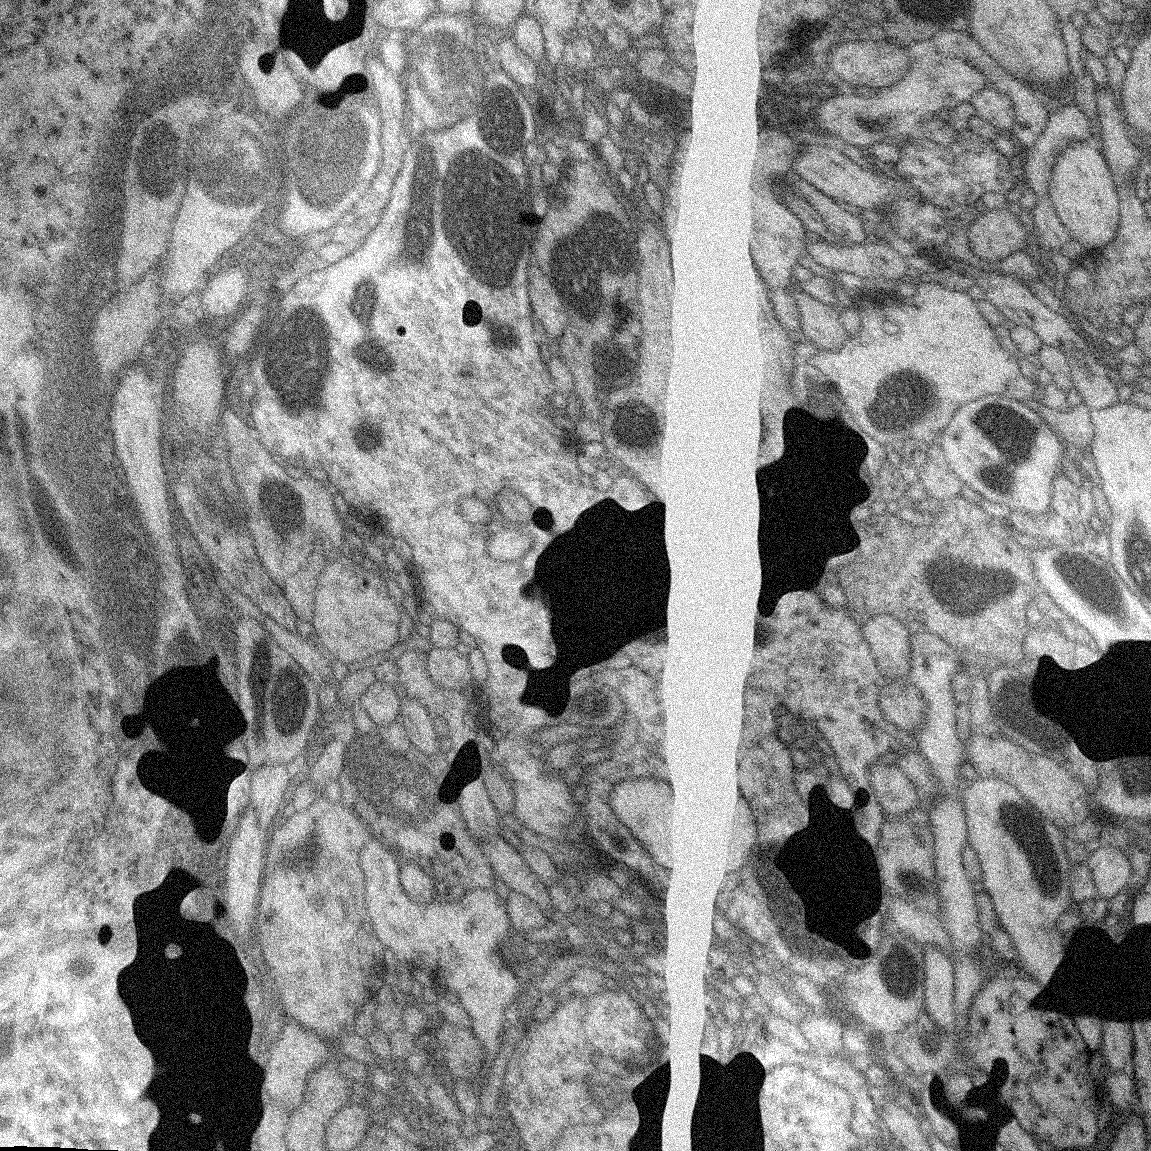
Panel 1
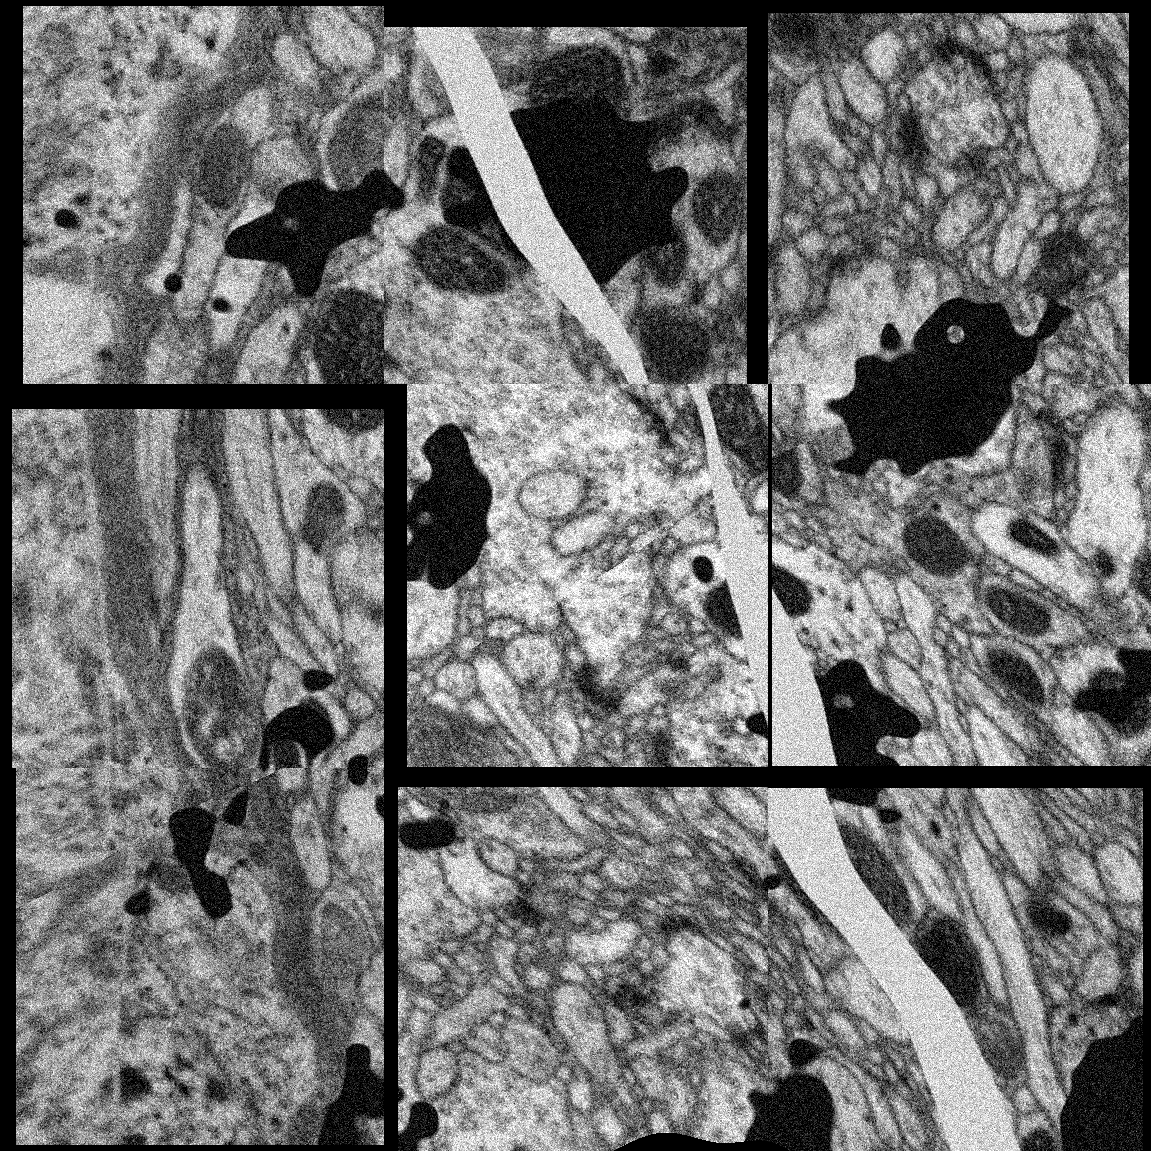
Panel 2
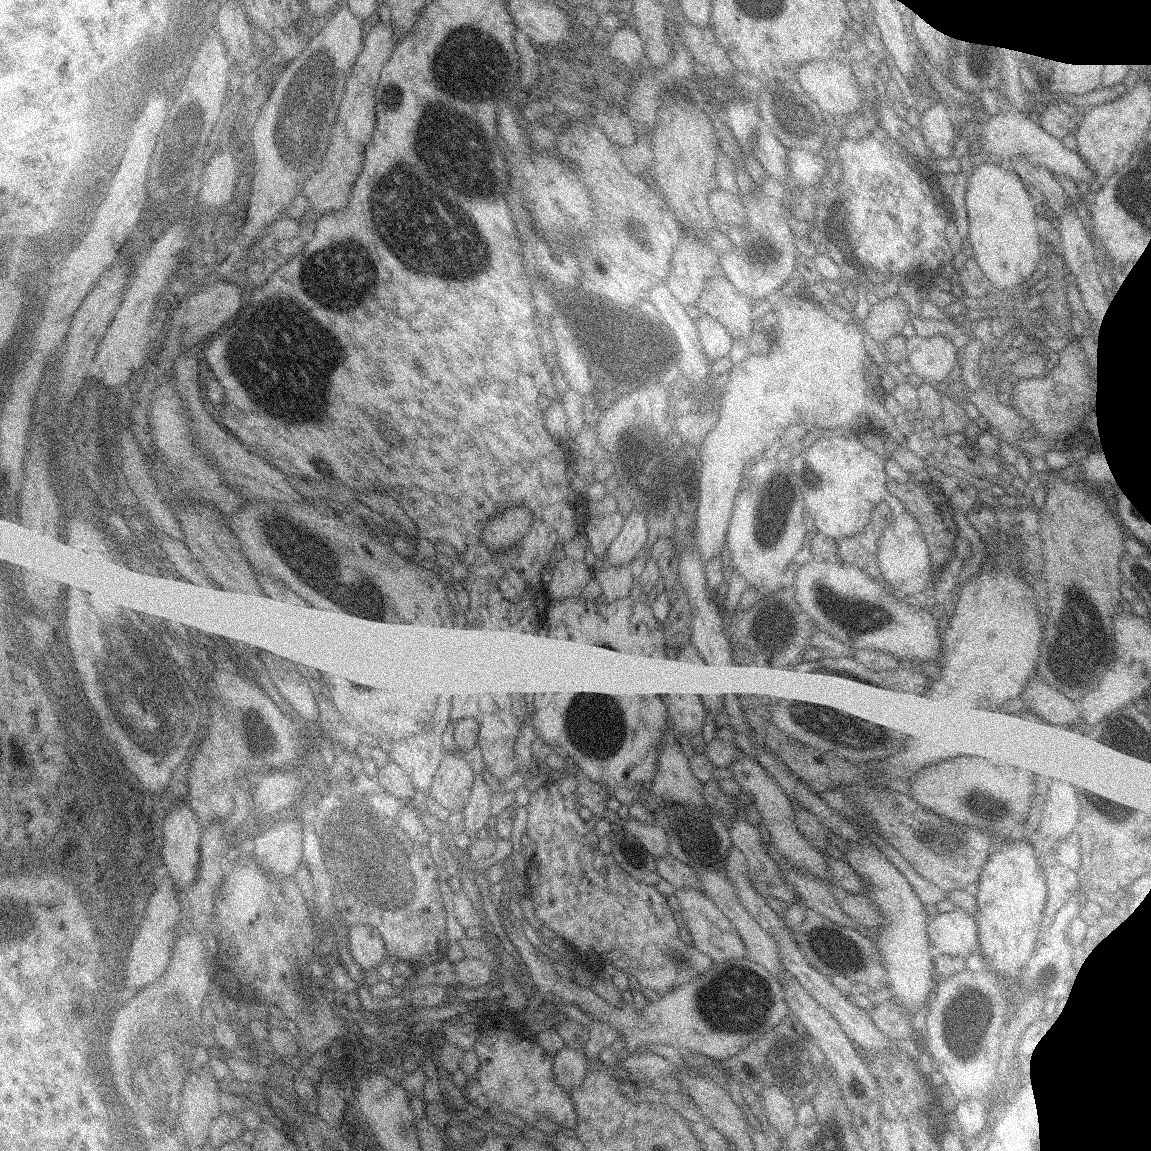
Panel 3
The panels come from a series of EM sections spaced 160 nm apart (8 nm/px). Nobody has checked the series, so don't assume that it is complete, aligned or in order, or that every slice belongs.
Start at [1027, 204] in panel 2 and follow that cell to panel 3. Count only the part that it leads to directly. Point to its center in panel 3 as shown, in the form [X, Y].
[933, 359]

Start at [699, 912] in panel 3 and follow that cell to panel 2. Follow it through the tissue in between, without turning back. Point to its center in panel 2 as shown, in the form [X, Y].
[930, 872]

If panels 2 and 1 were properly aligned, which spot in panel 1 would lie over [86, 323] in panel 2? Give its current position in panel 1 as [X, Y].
[6, 327]

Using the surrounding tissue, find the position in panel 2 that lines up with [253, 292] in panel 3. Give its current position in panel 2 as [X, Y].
[324, 291]

